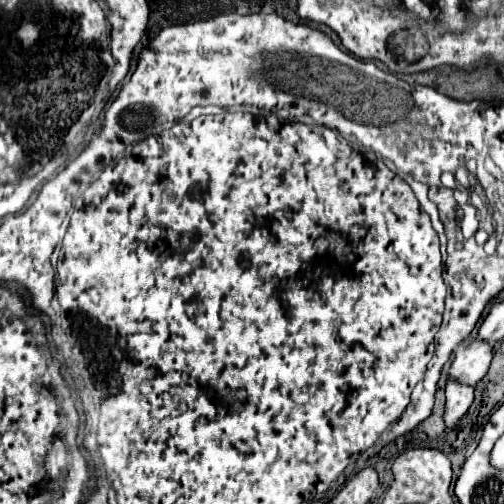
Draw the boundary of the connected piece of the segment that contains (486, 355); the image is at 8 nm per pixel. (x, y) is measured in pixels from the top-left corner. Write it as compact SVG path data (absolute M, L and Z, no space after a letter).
M473 340L467 348L455 350L455 358L449 368L449 380L467 384L471 388L487 374L493 356L493 346L481 340Z

